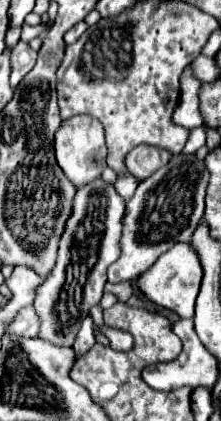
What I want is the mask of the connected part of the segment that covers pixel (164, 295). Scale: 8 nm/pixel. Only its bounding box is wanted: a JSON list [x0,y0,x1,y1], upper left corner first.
[138,243,202,317]

